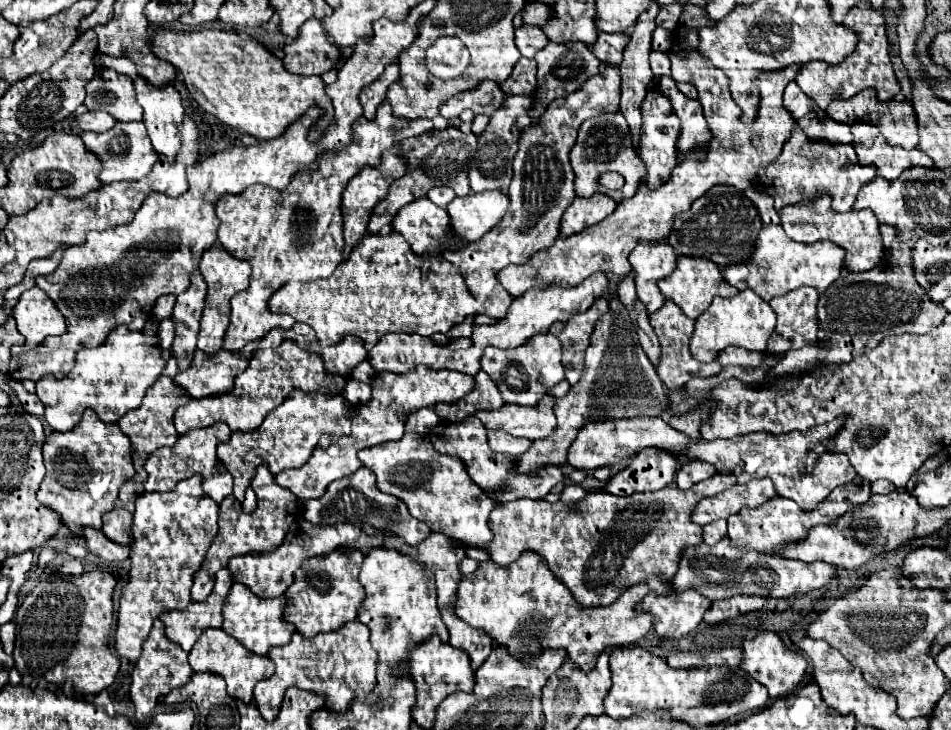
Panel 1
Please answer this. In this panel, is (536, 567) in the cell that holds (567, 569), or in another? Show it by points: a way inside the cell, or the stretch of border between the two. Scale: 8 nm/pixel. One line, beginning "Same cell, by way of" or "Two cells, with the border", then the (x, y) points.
Two cells, with the border (497, 563), (509, 565), (516, 561), (523, 552), (539, 553), (548, 562), (549, 568), (556, 574), (556, 577), (570, 589), (574, 599), (582, 606)

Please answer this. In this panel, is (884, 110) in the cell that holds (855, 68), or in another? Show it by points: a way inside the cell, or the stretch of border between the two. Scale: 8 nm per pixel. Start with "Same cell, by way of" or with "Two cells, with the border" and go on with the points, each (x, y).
Two cells, with the border (825, 110), (833, 100), (851, 99), (867, 88), (874, 88), (880, 101), (891, 101), (898, 96)

